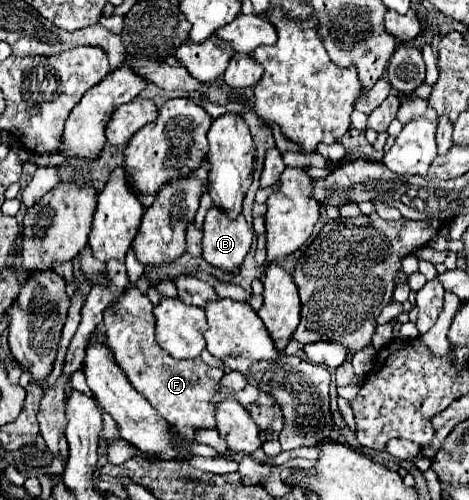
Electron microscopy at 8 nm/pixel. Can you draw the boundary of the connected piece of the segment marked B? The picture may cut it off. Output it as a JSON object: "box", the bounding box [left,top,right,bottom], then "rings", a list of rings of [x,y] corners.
{"box":[204,207,252,271],"rings":[[[210,207],[204,219],[204,259],[224,271],[236,271],[250,251],[252,231],[248,229],[244,215],[230,219],[224,211]]]}

